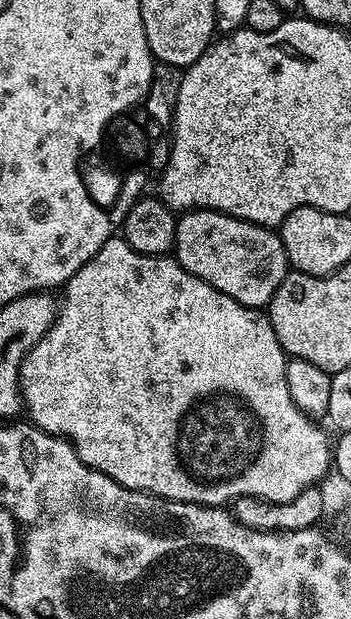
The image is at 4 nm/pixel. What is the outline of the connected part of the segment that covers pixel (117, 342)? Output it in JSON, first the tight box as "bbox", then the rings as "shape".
{"bbox":[19,235,331,507],"shape":[[[121,235],[109,236],[103,243],[103,247],[99,247],[97,254],[87,263],[83,263],[83,267],[79,267],[79,271],[75,271],[75,275],[70,281],[65,282],[63,292],[65,292],[65,298],[60,298],[57,316],[53,318],[53,326],[45,332],[43,339],[39,339],[39,343],[35,343],[33,350],[21,360],[19,396],[23,402],[24,412],[29,412],[28,420],[45,433],[51,434],[52,437],[65,438],[73,446],[73,450],[79,455],[79,459],[83,459],[83,463],[87,463],[87,467],[107,474],[111,479],[115,479],[115,483],[119,483],[128,489],[139,489],[142,493],[154,493],[156,497],[166,497],[172,501],[189,501],[193,505],[211,505],[214,507],[224,506],[239,497],[262,497],[265,501],[290,501],[295,499],[295,495],[299,495],[299,491],[316,486],[321,478],[330,472],[331,441],[325,438],[324,431],[317,426],[320,424],[314,418],[308,417],[303,411],[299,411],[299,407],[295,407],[295,403],[291,399],[291,391],[287,391],[287,375],[285,374],[287,354],[281,348],[269,318],[262,310],[248,309],[235,299],[231,299],[231,295],[223,295],[219,291],[215,291],[215,287],[211,287],[211,283],[188,273],[172,256],[148,257],[146,253],[135,251]]]}

